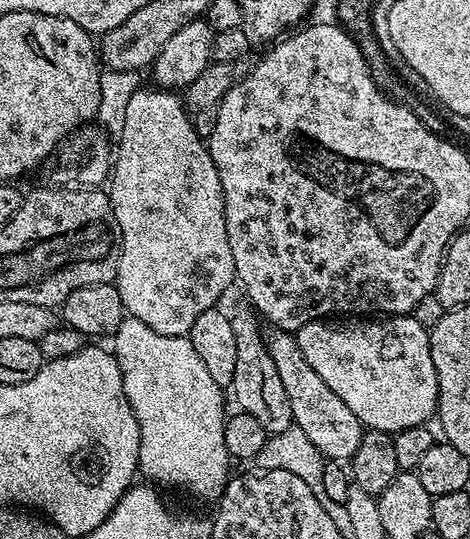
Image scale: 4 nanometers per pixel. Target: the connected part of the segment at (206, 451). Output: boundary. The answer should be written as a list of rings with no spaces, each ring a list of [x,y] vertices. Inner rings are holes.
[[[128,316],[111,337],[110,348],[122,370],[122,386],[126,390],[126,398],[134,410],[134,418],[138,418],[139,475],[161,489],[177,488],[180,492],[189,492],[196,500],[219,501],[230,479],[230,457],[224,433],[226,392],[218,382],[214,382],[214,378],[210,378],[206,365],[202,358],[198,358],[188,337],[158,334],[150,330],[146,322],[138,322],[138,318]]]

